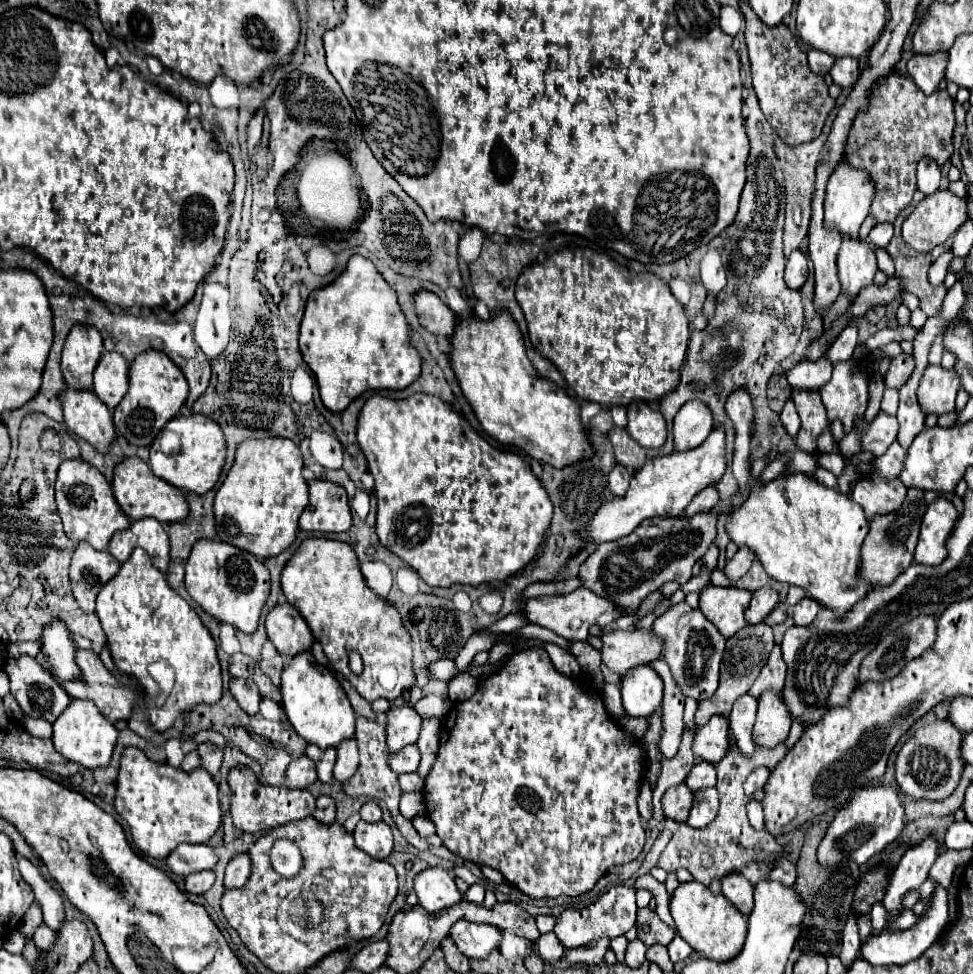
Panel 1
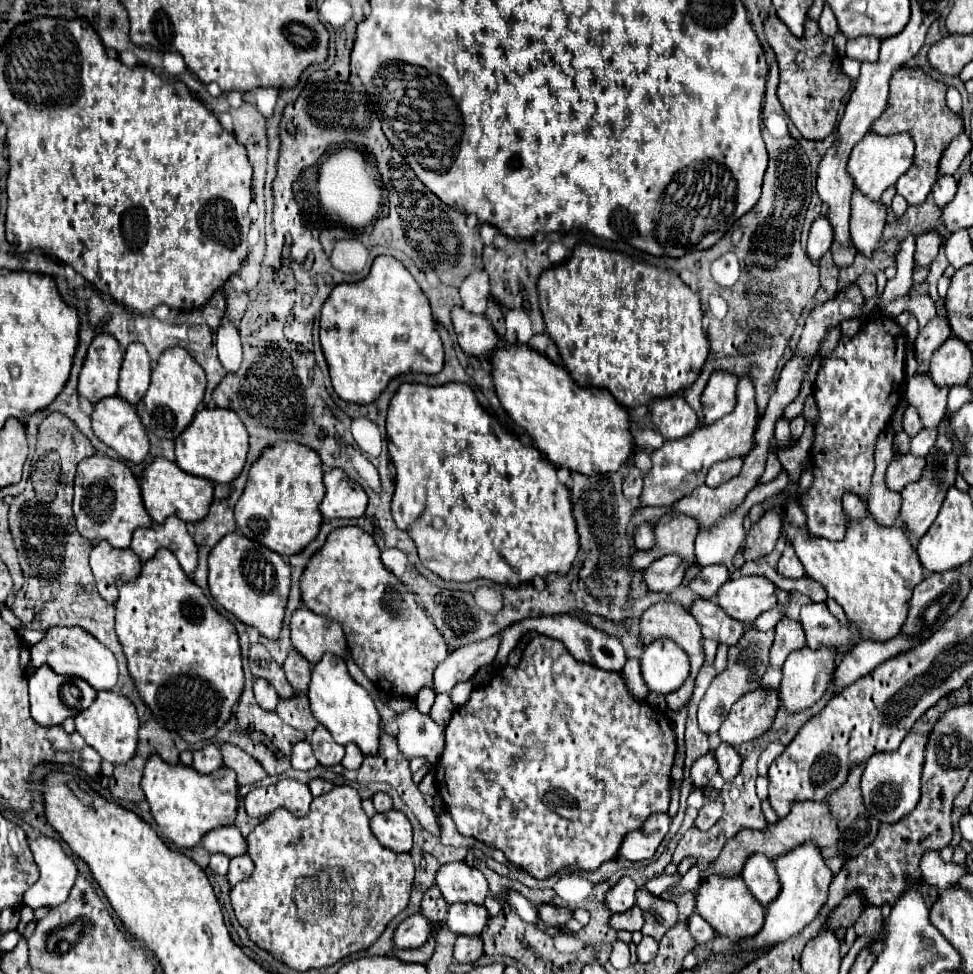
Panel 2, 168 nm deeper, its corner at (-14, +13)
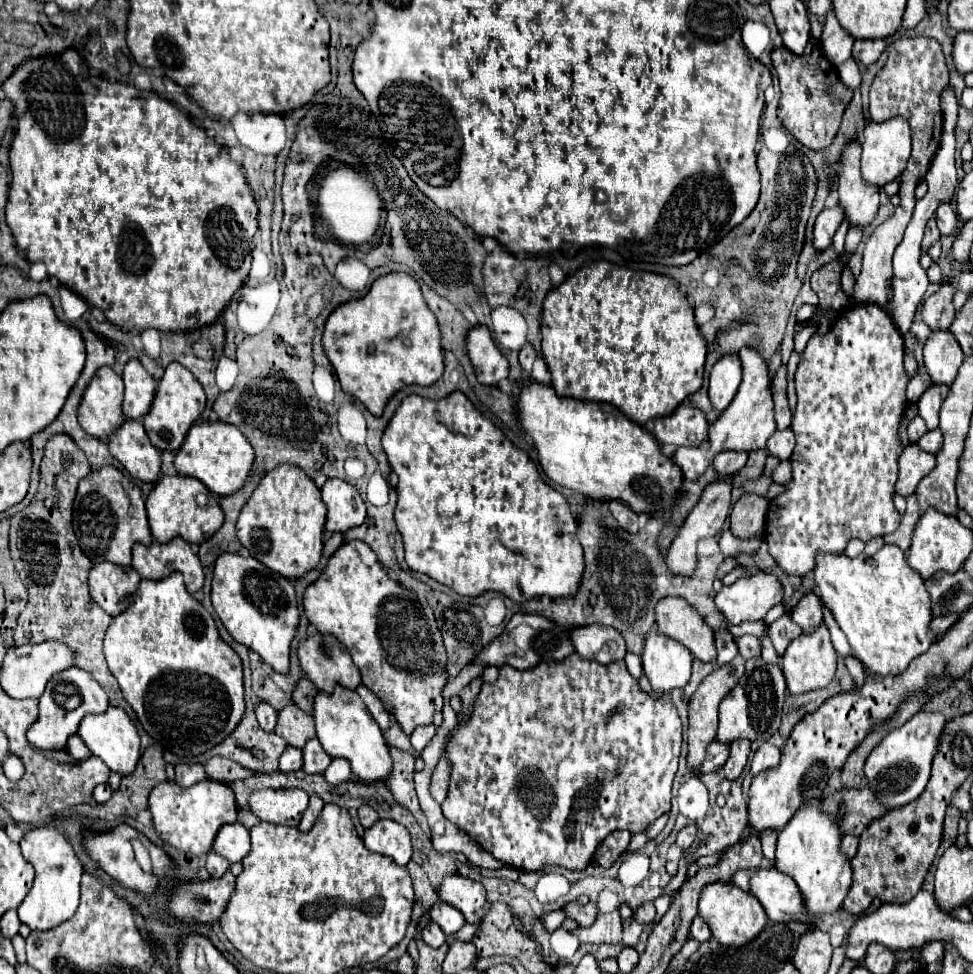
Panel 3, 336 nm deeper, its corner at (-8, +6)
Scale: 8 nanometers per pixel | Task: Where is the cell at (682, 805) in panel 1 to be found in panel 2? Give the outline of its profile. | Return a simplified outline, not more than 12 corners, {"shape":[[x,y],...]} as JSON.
{"shape":[[707,752],[695,760],[691,780],[695,788],[705,786],[717,774],[717,758]]}

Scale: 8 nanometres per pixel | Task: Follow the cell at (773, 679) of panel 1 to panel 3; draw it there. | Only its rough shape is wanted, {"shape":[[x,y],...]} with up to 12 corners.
{"shape":[[789,615],[769,625],[769,639],[783,655],[797,639],[797,627]]}

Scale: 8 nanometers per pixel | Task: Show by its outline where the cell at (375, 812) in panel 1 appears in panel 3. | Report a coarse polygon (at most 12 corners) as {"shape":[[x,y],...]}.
{"shape":[[369,805],[359,807],[359,821],[365,829],[377,819],[377,813]]}

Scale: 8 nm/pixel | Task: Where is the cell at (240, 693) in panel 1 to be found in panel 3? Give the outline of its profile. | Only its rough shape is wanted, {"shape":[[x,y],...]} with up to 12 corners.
{"shape":[[257,703],[257,721],[265,731],[273,731],[277,711],[269,703]]}

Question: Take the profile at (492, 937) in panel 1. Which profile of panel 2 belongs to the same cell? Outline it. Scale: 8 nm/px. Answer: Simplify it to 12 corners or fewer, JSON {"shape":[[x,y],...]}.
{"shape":[[451,904],[447,928],[477,936],[487,924],[487,908]]}

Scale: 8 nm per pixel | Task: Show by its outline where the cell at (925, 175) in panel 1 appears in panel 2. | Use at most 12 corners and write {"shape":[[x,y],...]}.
{"shape":[[943,176],[933,186],[937,208],[945,208],[957,192],[953,176]]}

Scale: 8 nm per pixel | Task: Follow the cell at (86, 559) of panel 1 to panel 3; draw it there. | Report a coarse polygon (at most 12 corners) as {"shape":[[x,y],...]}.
{"shape":[[97,563],[89,571],[91,599],[119,615],[141,577],[133,567]]}

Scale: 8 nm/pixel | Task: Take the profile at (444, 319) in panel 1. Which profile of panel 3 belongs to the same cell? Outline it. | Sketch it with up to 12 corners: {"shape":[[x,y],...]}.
{"shape":[[471,327],[465,351],[483,385],[509,375],[505,355],[487,327]]}

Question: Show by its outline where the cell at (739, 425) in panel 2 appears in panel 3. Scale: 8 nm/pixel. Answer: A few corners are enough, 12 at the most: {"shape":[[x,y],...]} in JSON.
{"shape":[[739,351],[743,381],[699,447],[671,457],[683,487],[721,451],[757,451],[775,433],[767,363]]}

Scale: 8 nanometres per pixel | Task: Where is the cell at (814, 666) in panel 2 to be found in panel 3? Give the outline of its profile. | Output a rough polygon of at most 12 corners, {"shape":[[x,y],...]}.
{"shape":[[821,623],[783,653],[791,695],[827,687],[837,651]]}

